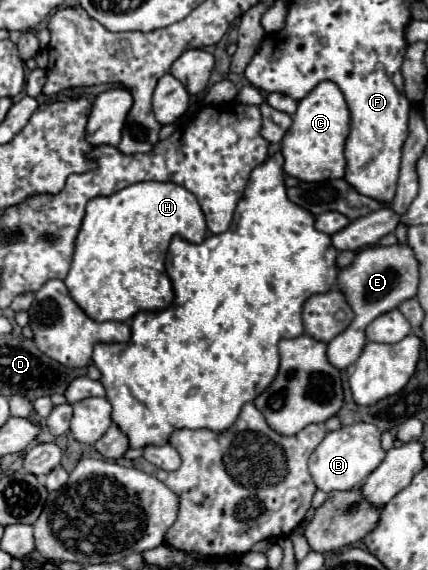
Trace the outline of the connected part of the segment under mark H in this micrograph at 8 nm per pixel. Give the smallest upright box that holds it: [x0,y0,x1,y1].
[65,182,207,322]

